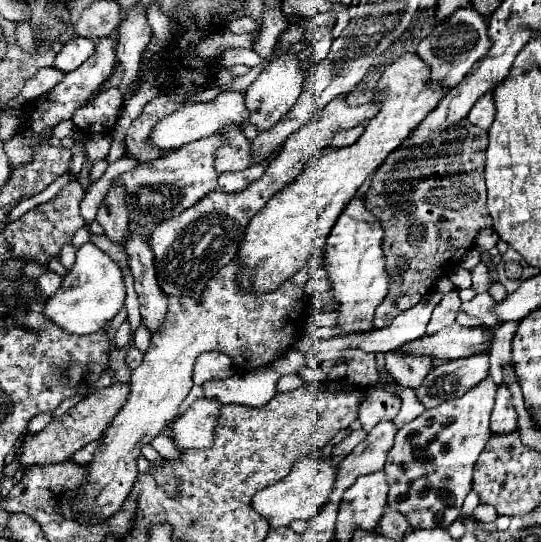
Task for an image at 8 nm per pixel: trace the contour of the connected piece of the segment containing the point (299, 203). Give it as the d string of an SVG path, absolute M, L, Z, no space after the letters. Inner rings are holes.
M405 52L395 62L387 64L373 90L373 100L379 104L379 112L363 124L359 140L351 146L335 148L307 166L291 184L287 184L287 188L279 190L259 214L253 216L239 248L239 260L245 266L241 272L243 286L255 292L269 292L283 280L291 278L311 254L323 250L335 220L357 194L365 178L373 174L383 158L423 122L441 98L443 92L431 82L429 68L417 54Z

